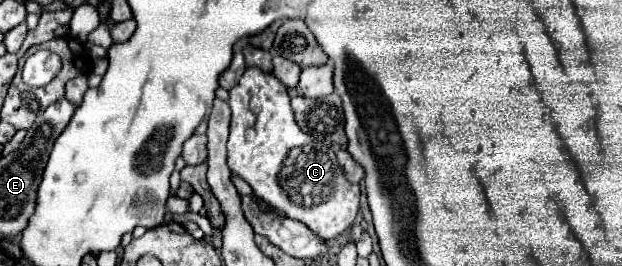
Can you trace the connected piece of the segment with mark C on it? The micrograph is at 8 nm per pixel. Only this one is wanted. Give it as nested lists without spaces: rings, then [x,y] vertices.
[[[248,68],[230,90],[228,104],[232,108],[228,140],[230,170],[244,178],[270,208],[304,222],[320,238],[332,240],[348,230],[360,208],[360,186],[352,186],[344,178],[330,146],[316,142],[298,128],[286,86],[274,74]]]

